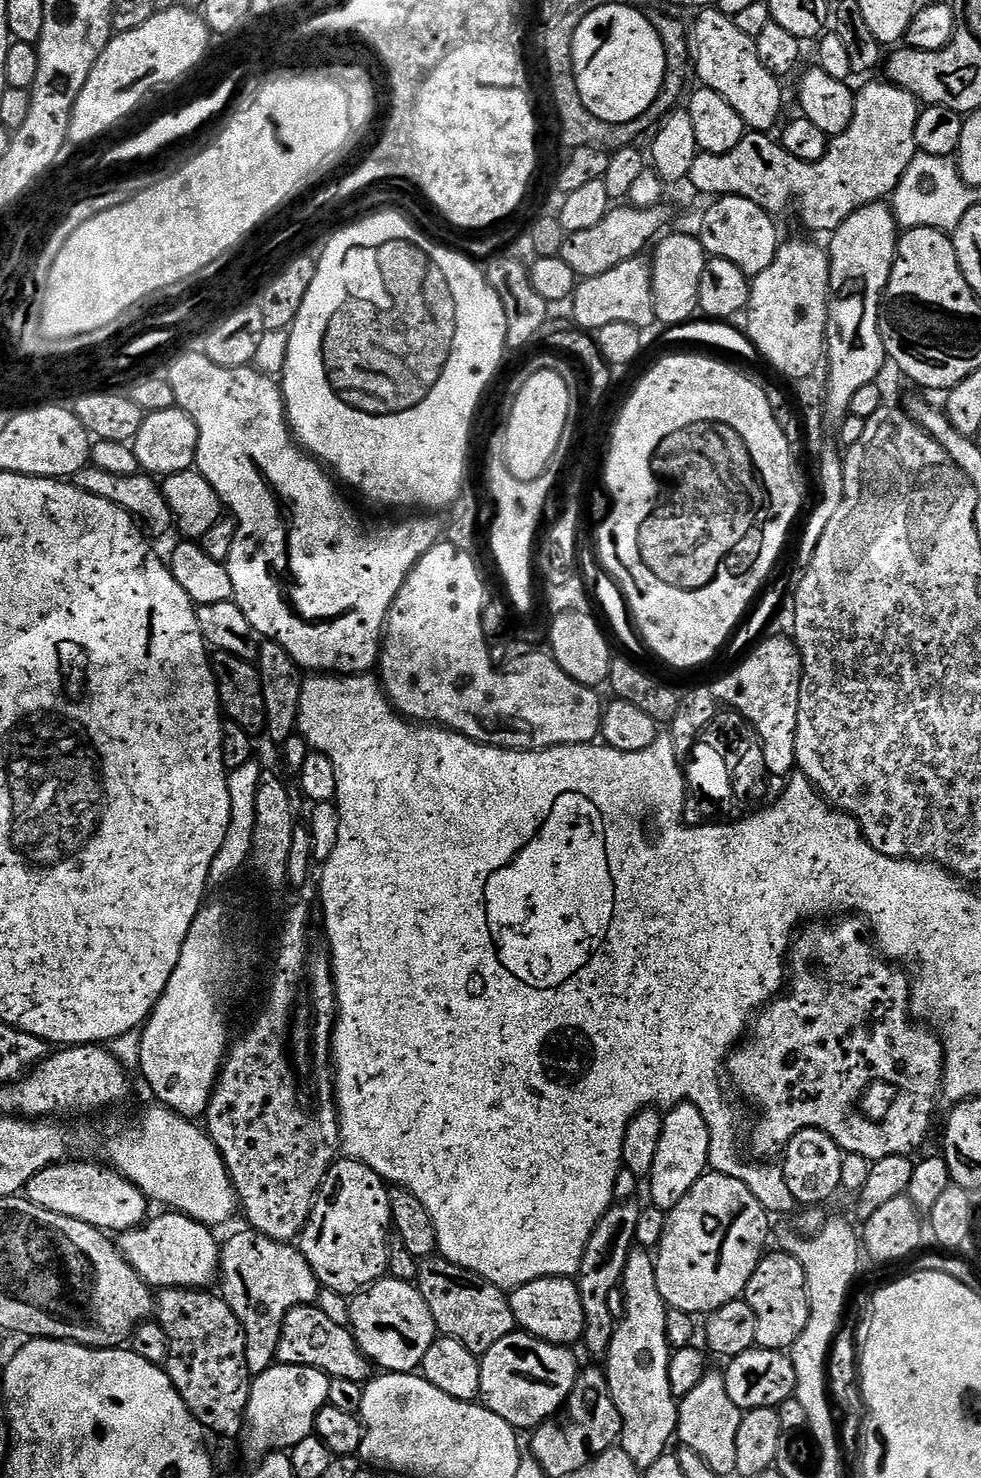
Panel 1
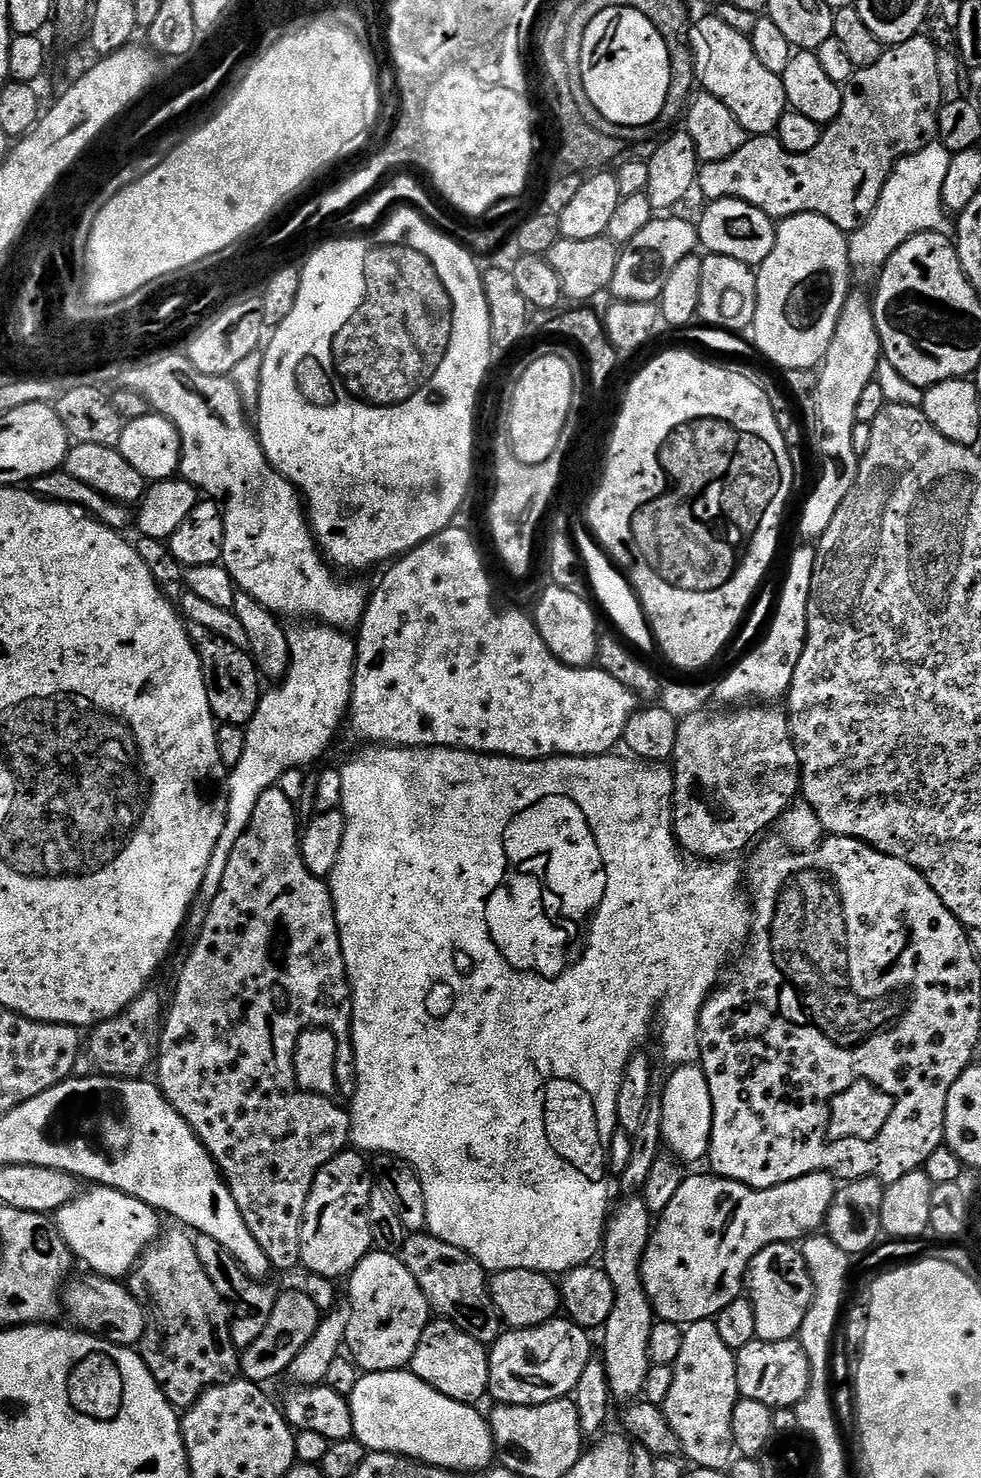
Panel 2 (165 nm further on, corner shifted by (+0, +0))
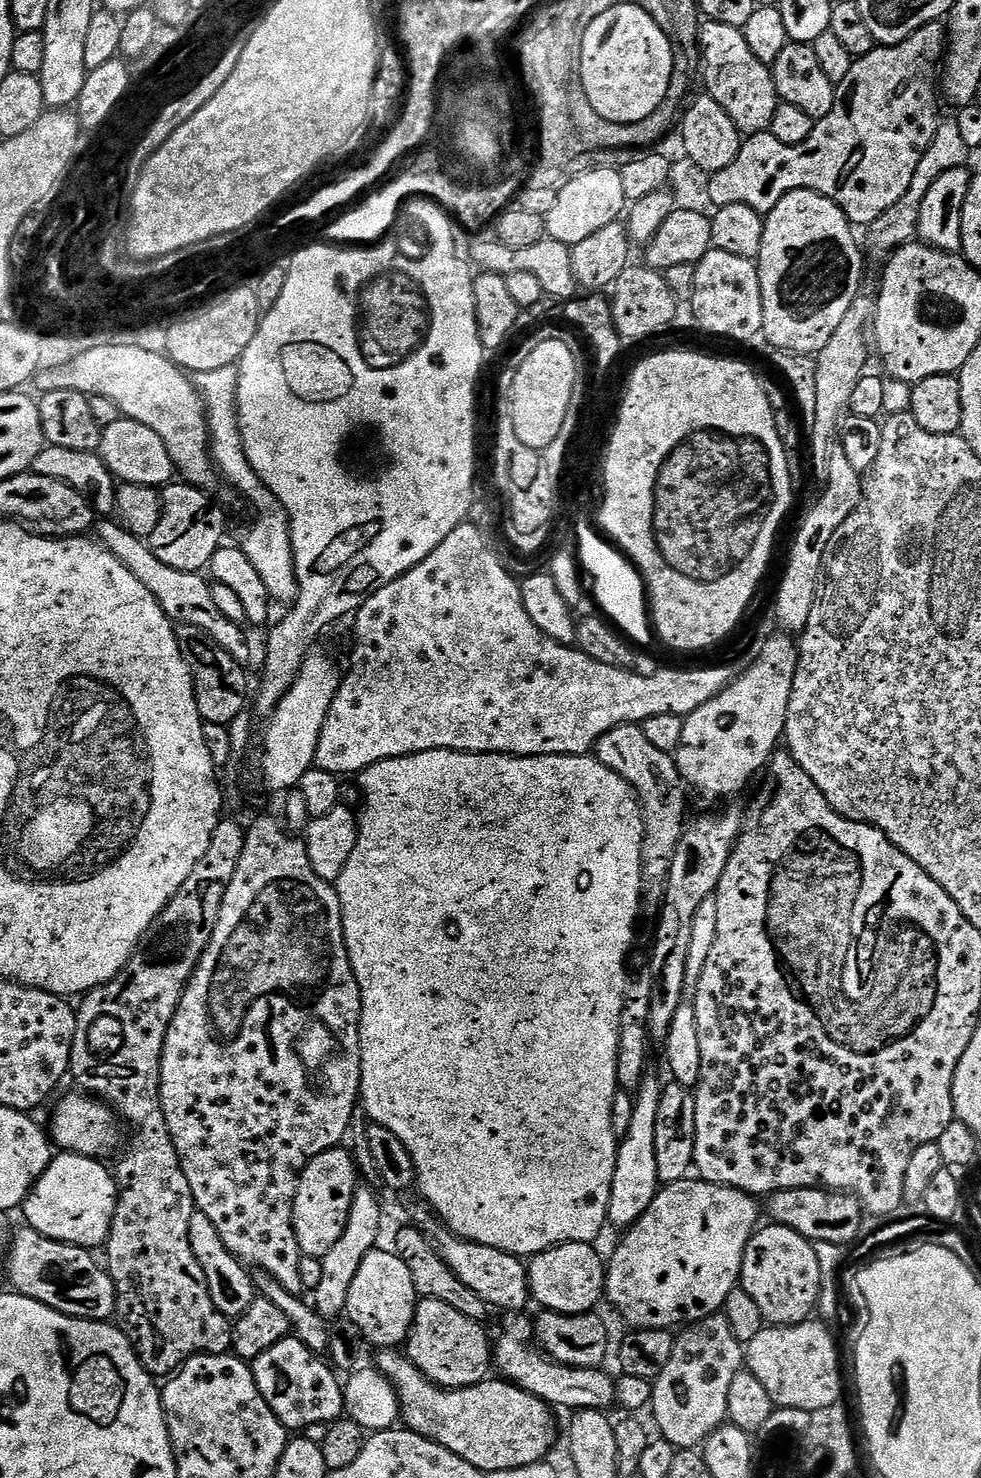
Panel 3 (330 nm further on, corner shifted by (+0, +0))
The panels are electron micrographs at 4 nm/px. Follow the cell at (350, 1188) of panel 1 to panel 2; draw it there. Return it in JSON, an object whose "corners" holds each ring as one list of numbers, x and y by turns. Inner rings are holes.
{"corners":[[345,1150,339,1152,334,1159,326,1162,322,1170,314,1178,314,1186,308,1195,302,1226,302,1258,301,1265,311,1275,325,1276,334,1281,347,1277,373,1251,373,1241,370,1234,370,1223,367,1218,370,1196,374,1187,374,1177,370,1164,359,1151]]}

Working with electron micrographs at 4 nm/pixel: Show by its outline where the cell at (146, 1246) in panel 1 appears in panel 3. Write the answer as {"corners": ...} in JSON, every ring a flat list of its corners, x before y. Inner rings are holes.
{"corners":[[60,1152,53,1155,50,1166,38,1178,38,1182,30,1190,22,1205,22,1213,27,1227,34,1229,51,1240,73,1244,79,1248,96,1250,96,1247,107,1245,112,1219,116,1213,116,1178,110,1171,109,1165,90,1156,79,1156,73,1152]]}

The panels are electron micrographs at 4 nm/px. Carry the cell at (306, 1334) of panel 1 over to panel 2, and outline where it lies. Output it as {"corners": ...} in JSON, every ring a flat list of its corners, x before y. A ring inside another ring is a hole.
{"corners":[[303,1290,281,1291,274,1302,274,1310,270,1310,270,1322,266,1322,266,1330,262,1330,258,1339,250,1342,250,1346,240,1353,240,1376,261,1386,267,1385,267,1380,275,1376,283,1377,294,1358,302,1354,302,1346,314,1338,314,1330,318,1330,321,1315,318,1306,306,1298]]}

